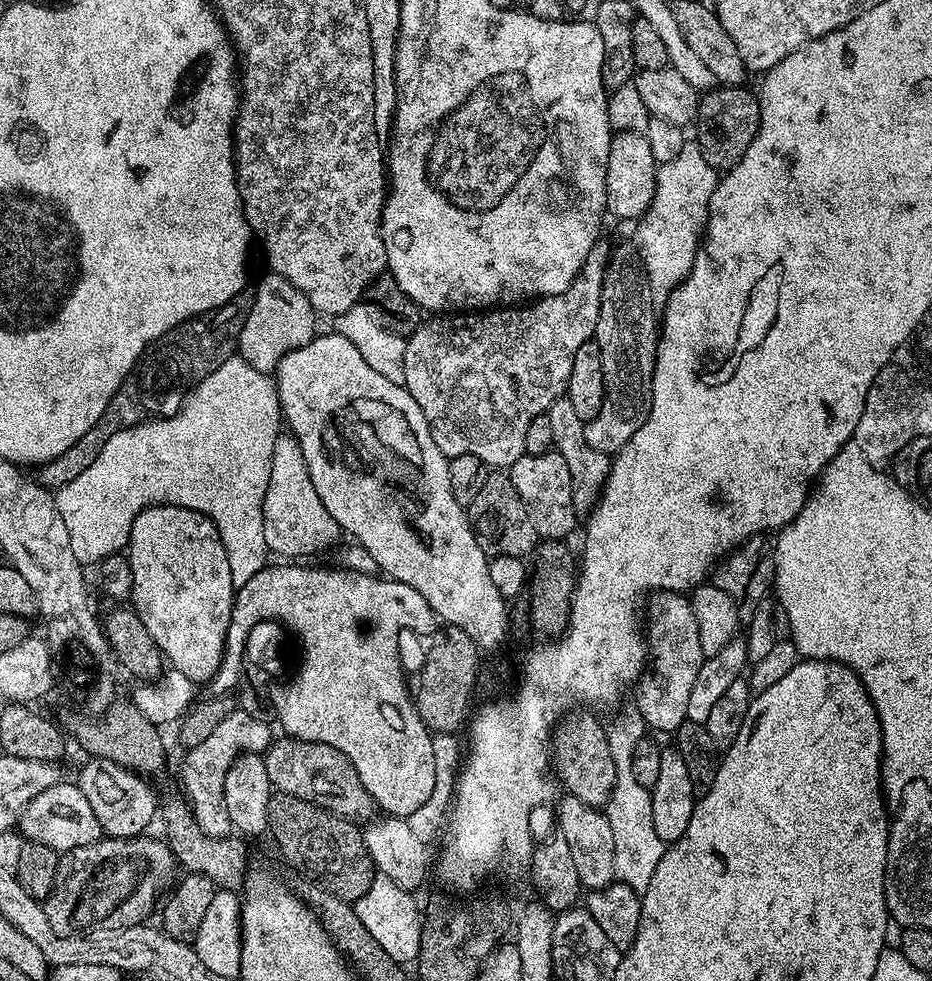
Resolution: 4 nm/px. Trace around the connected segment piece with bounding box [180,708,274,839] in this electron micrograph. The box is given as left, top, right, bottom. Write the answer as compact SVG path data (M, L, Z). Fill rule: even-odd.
M237 708L226 716L221 723L198 746L187 749L180 768L180 780L184 788L183 795L192 809L192 815L202 829L204 835L216 839L225 839L233 831L229 814L226 811L224 792L226 774L237 757L241 755L261 755L266 752L274 739L271 725L259 722L256 718Z

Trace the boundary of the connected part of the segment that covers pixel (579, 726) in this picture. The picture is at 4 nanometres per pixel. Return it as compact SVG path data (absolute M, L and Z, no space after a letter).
M571 712L557 723L552 733L550 755L554 761L554 772L565 793L600 810L607 805L616 781L608 734L605 725L600 725L594 717L584 712Z

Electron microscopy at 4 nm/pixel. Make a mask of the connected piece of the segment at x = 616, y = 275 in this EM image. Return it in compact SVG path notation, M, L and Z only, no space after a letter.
M635 243L611 249L602 282L602 306L594 339L602 350L602 406L594 418L584 422L584 437L594 450L609 454L620 451L642 426L652 405L652 379L658 339L658 304L650 290L648 275Z

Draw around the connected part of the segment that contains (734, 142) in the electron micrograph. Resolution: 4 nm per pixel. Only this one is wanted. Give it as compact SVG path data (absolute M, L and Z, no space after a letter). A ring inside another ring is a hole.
M717 86L705 91L696 105L694 143L702 150L702 158L718 170L732 168L758 134L760 102L755 91L747 92L744 86Z

